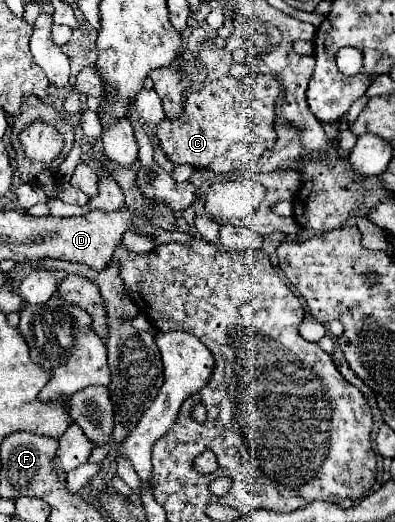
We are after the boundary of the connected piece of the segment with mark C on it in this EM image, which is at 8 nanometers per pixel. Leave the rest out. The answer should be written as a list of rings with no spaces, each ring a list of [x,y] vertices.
[[[251,73],[243,79],[231,75],[209,81],[197,91],[189,91],[179,119],[163,119],[155,135],[167,157],[177,165],[191,165],[213,173],[229,173],[259,163],[265,151],[277,143],[275,105],[281,83],[273,73]]]

